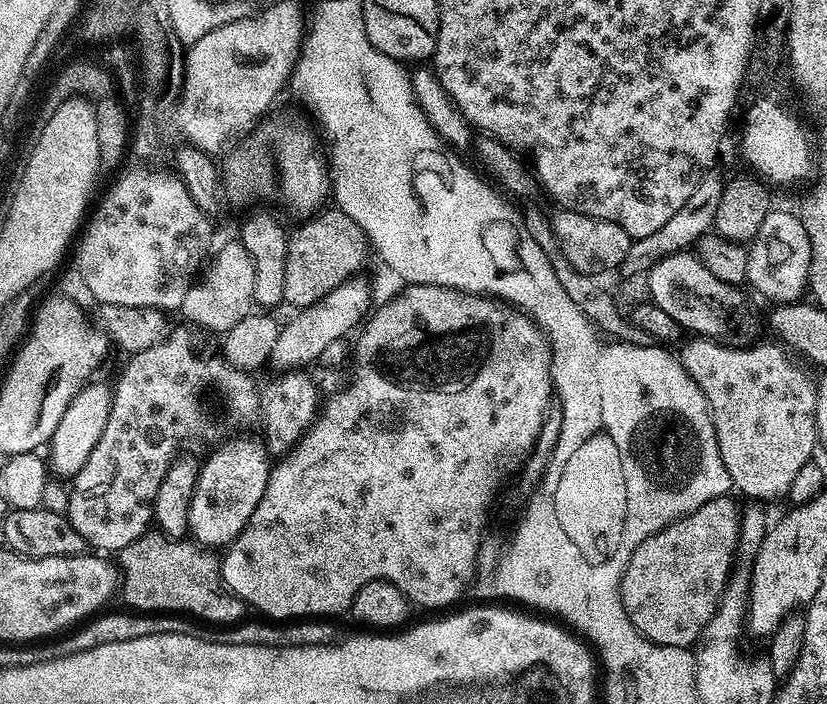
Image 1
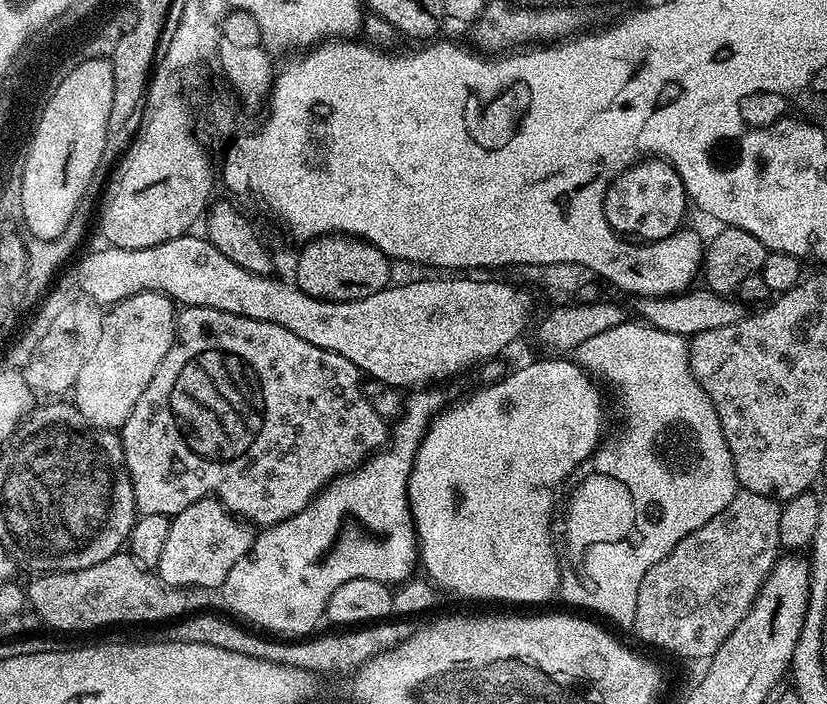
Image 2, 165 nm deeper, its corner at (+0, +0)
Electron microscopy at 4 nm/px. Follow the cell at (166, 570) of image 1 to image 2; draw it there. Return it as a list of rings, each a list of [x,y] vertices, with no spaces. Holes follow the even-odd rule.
[[[124,550],[106,558],[106,562],[98,562],[98,566],[86,566],[86,570],[40,574],[35,578],[26,584],[27,603],[40,615],[42,623],[60,632],[88,632],[107,624],[172,622],[183,617],[192,604],[185,589],[163,584],[155,571],[146,570]]]

